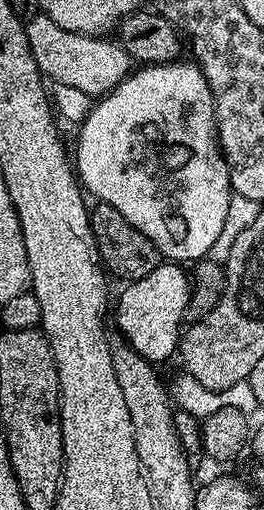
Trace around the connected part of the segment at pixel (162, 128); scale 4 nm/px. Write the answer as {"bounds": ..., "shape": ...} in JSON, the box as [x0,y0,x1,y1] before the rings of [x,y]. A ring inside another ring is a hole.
{"bounds":[74,61,234,264],"shape":[[[184,61],[141,65],[139,68],[133,69],[132,73],[109,94],[105,94],[103,98],[99,99],[91,107],[83,122],[79,123],[80,135],[76,138],[74,169],[81,187],[91,197],[93,194],[96,202],[105,202],[118,208],[118,212],[122,212],[122,216],[126,216],[126,220],[130,220],[130,224],[134,224],[134,228],[138,228],[138,232],[142,232],[142,236],[151,238],[156,243],[157,250],[165,259],[177,264],[195,264],[200,259],[211,255],[214,240],[218,240],[218,236],[222,232],[222,223],[226,220],[226,208],[230,208],[230,200],[234,191],[228,175],[228,162],[224,159],[220,149],[220,140],[216,132],[216,105],[212,99],[208,81],[199,65],[193,64],[191,61],[189,61],[190,63]]]}

